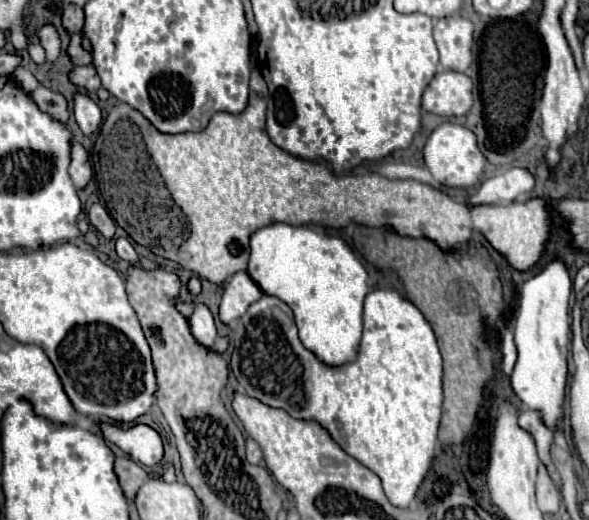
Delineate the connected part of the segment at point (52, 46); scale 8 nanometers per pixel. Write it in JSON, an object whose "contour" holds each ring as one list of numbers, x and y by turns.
{"contour":[[43,26,39,32,41,38,41,46,47,52,47,62,55,62,59,52,61,52,61,42,59,42,59,34,53,26]]}

